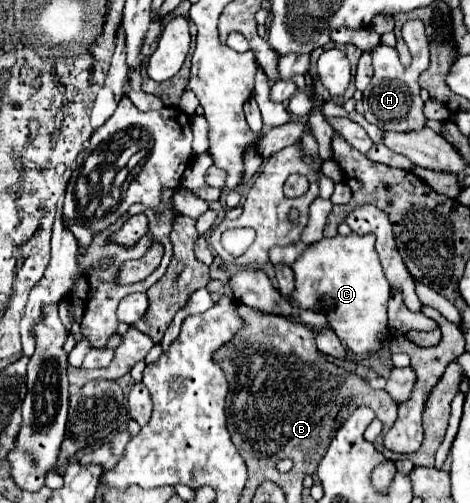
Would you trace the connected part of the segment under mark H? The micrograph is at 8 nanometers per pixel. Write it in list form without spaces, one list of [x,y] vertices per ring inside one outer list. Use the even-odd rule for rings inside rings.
[[[409,19],[403,29],[401,35],[411,51],[411,65],[403,67],[397,55],[395,47],[387,47],[387,45],[377,45],[371,55],[373,55],[373,67],[375,67],[375,75],[369,83],[369,87],[363,91],[363,105],[365,105],[365,119],[377,127],[381,127],[383,131],[399,131],[399,133],[407,133],[407,131],[415,131],[415,129],[423,129],[427,123],[427,117],[423,115],[423,101],[419,97],[419,75],[429,67],[429,43],[427,43],[427,35],[425,35],[425,27],[419,23],[419,19]]]

